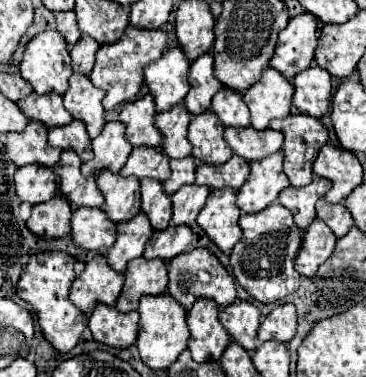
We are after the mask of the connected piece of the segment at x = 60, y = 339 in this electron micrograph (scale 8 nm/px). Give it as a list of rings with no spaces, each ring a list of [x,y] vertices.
[[[67,253],[31,255],[17,283],[17,295],[35,309],[41,333],[57,353],[69,353],[77,345],[81,333],[87,327],[87,315],[79,311],[77,307],[73,307],[73,303],[69,301],[69,289],[71,289],[71,283],[75,281],[73,263],[75,259]]]

